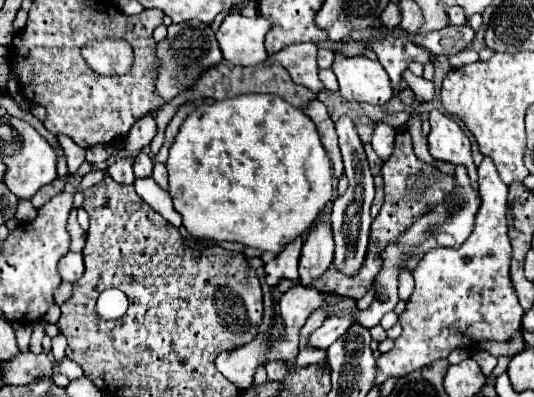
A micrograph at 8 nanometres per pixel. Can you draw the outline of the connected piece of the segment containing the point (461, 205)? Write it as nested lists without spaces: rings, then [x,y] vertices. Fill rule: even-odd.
[[[457,166],[457,172],[455,172],[455,190],[445,198],[441,200],[435,208],[431,208],[427,214],[423,214],[411,228],[407,228],[397,240],[389,242],[389,246],[383,250],[381,258],[383,258],[383,266],[379,270],[379,274],[375,276],[375,298],[371,302],[371,306],[367,310],[355,310],[355,312],[349,312],[349,314],[343,314],[343,316],[331,316],[331,318],[325,318],[323,326],[319,330],[313,332],[313,336],[309,338],[309,344],[315,346],[315,348],[329,348],[339,336],[343,336],[353,324],[359,324],[363,328],[373,328],[381,322],[383,314],[391,312],[395,308],[395,304],[399,302],[397,298],[397,282],[399,282],[399,270],[409,270],[413,272],[417,268],[417,264],[421,262],[421,258],[433,250],[433,248],[459,248],[461,242],[465,242],[469,238],[469,232],[473,232],[473,226],[475,226],[475,214],[481,206],[481,198],[479,198],[479,192],[473,188],[469,176],[467,176],[467,170],[463,166]]]

